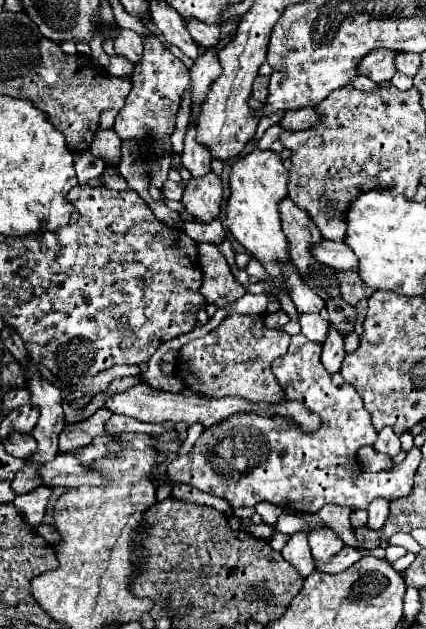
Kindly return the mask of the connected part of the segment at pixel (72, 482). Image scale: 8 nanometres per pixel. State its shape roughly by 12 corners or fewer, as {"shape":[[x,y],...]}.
{"shape":[[56,456],[40,468],[48,488],[94,486],[100,474],[78,458]]}

